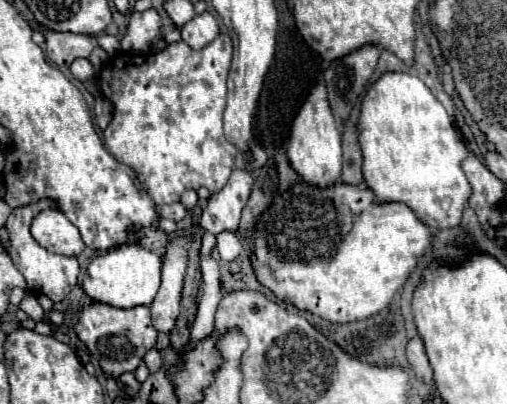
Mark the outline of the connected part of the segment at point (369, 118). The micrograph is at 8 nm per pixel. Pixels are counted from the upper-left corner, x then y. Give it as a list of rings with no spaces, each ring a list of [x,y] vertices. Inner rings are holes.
[[[385,73],[375,85],[369,87],[359,119],[359,145],[363,151],[363,175],[365,183],[373,189],[379,203],[401,201],[407,203],[417,217],[433,229],[459,227],[461,213],[469,195],[473,193],[461,161],[469,157],[467,145],[459,139],[453,119],[447,115],[445,107],[433,97],[429,87],[415,75],[409,73]]]

